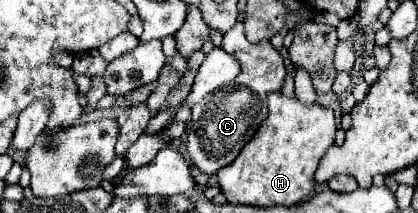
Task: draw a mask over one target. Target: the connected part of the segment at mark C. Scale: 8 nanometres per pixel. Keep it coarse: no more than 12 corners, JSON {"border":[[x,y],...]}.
{"border":[[248,42],[222,48],[242,64],[234,86],[192,108],[186,146],[204,174],[236,158],[280,92],[284,60]]}

